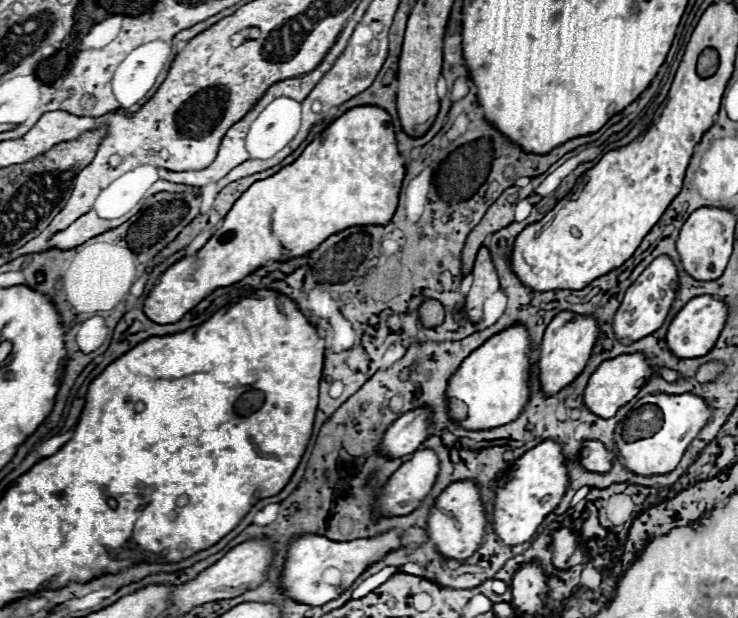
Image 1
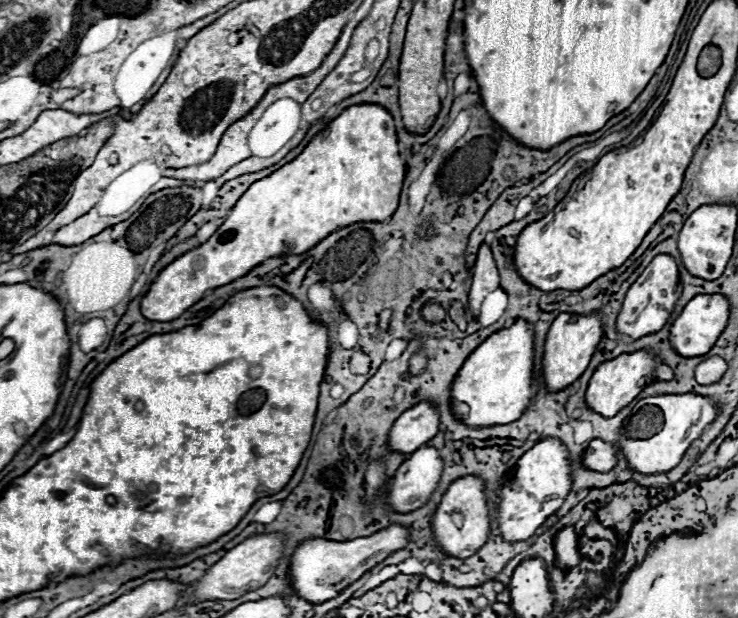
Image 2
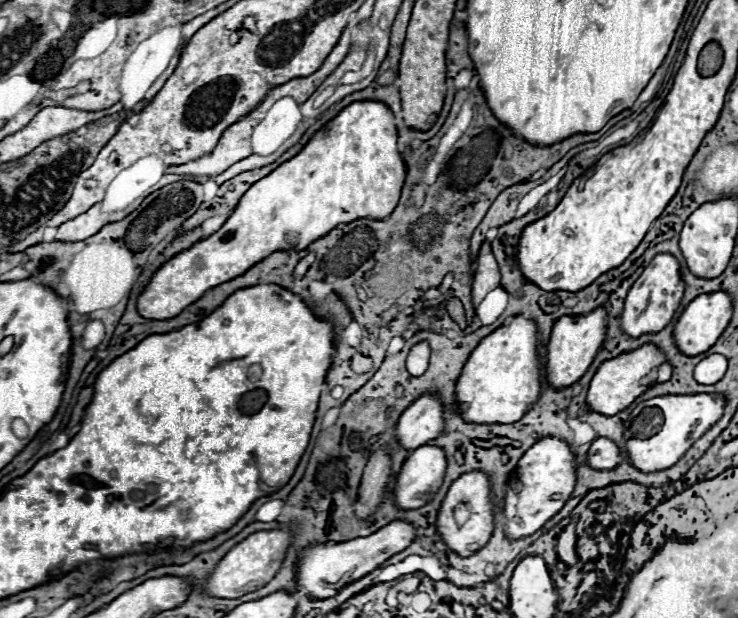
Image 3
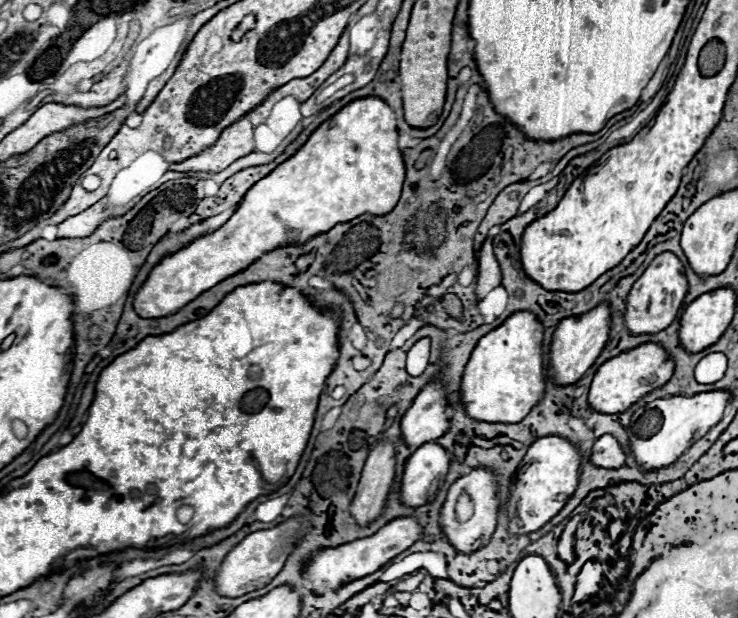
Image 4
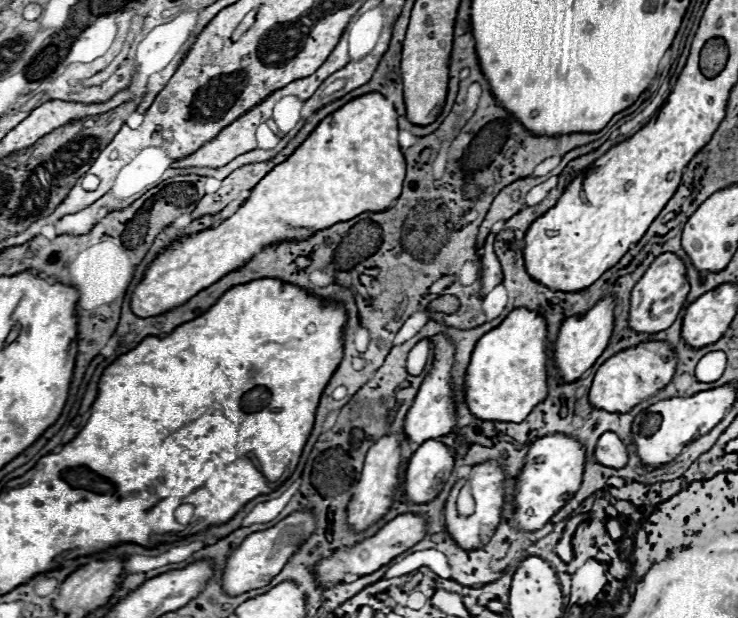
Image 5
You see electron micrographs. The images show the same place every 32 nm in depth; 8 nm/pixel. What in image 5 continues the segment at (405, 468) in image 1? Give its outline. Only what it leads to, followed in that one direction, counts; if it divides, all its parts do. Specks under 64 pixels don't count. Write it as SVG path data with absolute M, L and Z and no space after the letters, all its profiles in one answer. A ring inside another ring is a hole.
M426 440L406 468L406 496L410 502L430 502L446 484L454 468L454 452L440 440Z

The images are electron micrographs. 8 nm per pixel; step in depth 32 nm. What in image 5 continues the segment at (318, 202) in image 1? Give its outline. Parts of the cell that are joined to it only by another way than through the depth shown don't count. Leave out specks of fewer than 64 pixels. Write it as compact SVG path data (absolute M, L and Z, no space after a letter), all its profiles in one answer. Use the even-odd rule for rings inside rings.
M370 92L358 96L338 108L336 112L328 114L312 132L310 136L290 154L282 164L274 166L250 192L248 200L226 220L220 224L192 234L188 238L176 240L172 246L164 248L146 268L142 280L136 284L130 296L130 308L138 318L150 318L156 314L164 314L180 304L184 304L192 294L204 290L228 274L228 270L236 270L260 250L260 246L268 246L272 242L280 242L280 238L306 238L324 226L334 226L336 222L346 222L356 214L368 210L386 210L392 202L400 196L406 162L398 146L398 122L396 110L392 102L382 96L380 92Z

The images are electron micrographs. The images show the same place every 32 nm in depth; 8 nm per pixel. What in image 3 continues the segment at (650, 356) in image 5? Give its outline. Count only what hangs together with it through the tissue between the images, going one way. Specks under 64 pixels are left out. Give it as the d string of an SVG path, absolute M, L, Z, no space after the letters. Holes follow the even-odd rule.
M644 344L636 350L624 352L612 360L606 360L596 370L590 390L588 390L588 406L604 416L614 416L622 410L626 410L638 396L642 396L648 388L668 382L672 376L672 364L666 360L660 348L654 344Z

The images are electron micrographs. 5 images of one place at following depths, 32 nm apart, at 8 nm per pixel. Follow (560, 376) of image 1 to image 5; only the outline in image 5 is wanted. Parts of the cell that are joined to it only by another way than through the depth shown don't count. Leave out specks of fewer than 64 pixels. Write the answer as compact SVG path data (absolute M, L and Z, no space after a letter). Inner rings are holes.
M606 294L588 312L570 316L562 322L554 344L554 364L560 370L564 382L574 382L600 358L614 330L614 308L616 308L616 298Z

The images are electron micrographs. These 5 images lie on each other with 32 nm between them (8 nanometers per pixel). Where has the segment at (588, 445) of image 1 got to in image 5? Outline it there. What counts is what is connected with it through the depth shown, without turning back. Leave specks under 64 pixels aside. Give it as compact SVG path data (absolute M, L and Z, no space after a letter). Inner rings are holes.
M606 432L596 444L594 460L608 468L620 468L628 462L628 446L614 432Z

